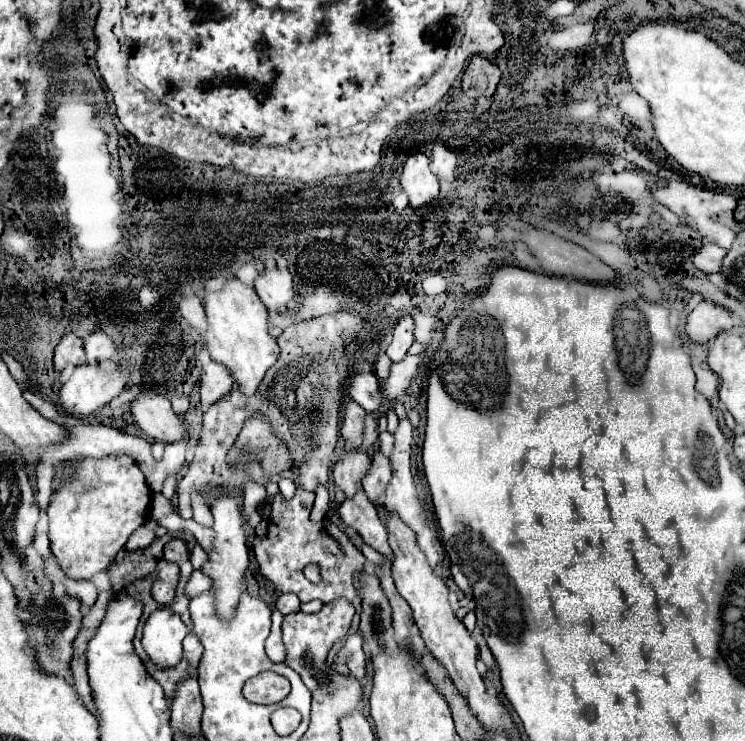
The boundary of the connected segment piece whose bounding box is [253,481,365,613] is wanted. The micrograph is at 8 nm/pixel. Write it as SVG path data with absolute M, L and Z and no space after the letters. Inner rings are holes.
M295 481L295 487L297 491L291 499L285 499L281 493L275 495L271 503L267 533L263 537L255 537L253 541L253 553L259 561L261 573L281 593L295 593L303 603L313 599L329 603L337 597L347 597L355 605L357 613L361 613L361 597L359 597L359 589L355 587L353 575L363 573L365 557L347 539L347 535L341 533L337 525L327 517L323 519L323 523L313 523L309 515L311 515L311 505L315 501L315 493L305 491L297 481ZM309 563L319 565L319 571L321 571L319 583L311 583L303 575L303 569Z

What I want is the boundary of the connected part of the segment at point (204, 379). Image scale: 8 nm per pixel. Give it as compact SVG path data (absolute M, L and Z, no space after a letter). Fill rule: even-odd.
M209 361L201 375L201 405L211 405L221 399L225 393L229 393L233 383L233 373L225 365Z

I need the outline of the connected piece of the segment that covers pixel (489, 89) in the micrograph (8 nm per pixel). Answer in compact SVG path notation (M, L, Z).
M473 57L467 71L463 73L463 91L477 97L491 97L501 81L501 71L495 63L485 57Z

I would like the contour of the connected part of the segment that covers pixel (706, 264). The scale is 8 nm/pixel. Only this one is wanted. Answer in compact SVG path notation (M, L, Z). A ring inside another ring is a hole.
M705 245L695 255L695 265L697 265L697 269L701 269L705 273L719 273L725 255L727 255L727 251L723 247L719 247L719 245Z

